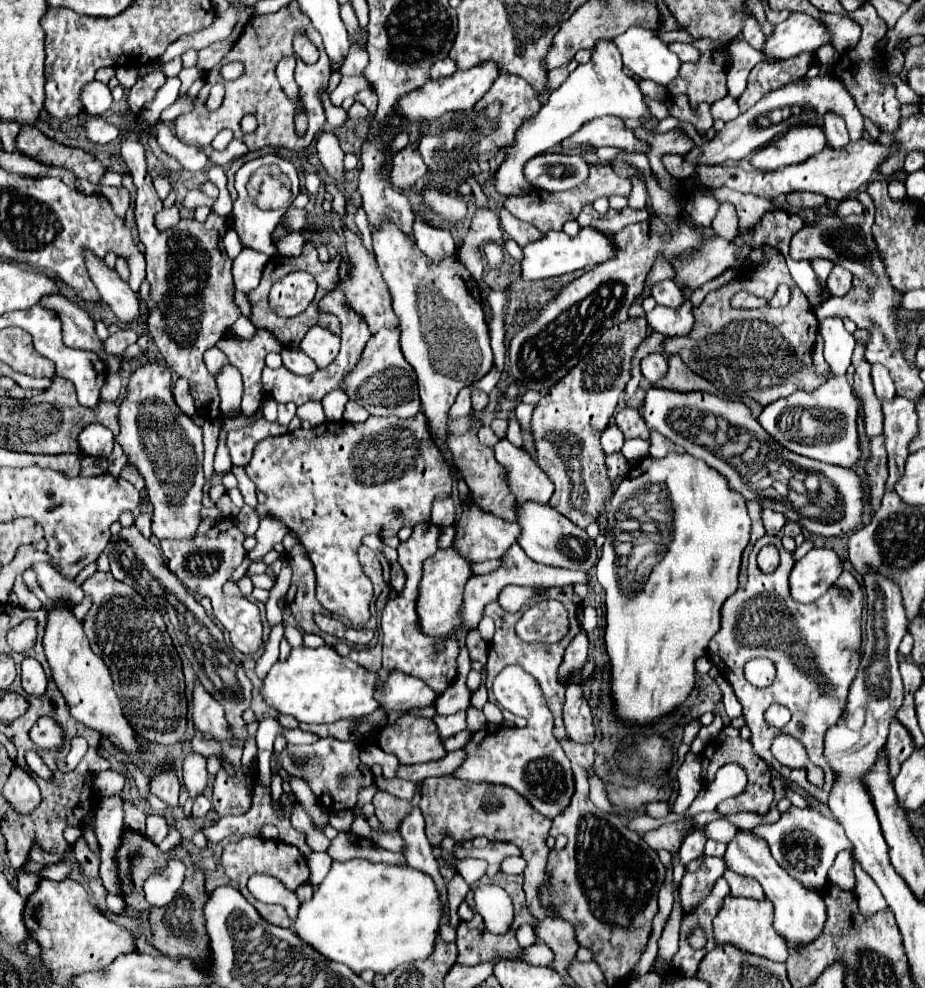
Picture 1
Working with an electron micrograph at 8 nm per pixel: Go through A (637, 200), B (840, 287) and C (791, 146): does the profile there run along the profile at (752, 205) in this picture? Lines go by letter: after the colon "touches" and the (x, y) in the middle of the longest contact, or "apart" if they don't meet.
A: apart
B: apart
C: apart

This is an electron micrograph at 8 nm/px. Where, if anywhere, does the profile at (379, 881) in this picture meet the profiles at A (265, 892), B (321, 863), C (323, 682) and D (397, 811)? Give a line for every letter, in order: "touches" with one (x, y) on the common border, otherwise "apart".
A: touches (297, 913)
B: touches (327, 873)
C: apart
D: apart

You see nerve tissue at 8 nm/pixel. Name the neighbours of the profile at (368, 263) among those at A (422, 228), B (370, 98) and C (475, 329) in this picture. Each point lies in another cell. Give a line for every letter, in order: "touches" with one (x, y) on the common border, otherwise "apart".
A: apart
B: apart
C: touches (387, 289)

